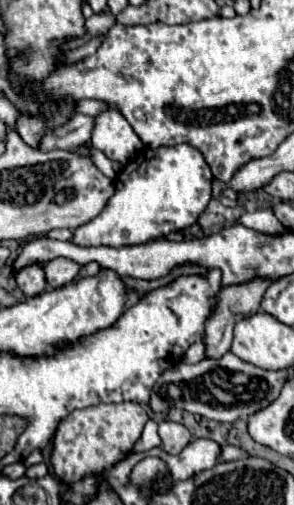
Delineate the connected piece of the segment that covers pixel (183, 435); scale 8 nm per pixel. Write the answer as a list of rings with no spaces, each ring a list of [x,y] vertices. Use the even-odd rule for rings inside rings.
[[[162,422],[158,434],[162,438],[162,448],[168,454],[180,454],[180,450],[184,450],[184,446],[188,446],[188,442],[192,440],[190,432],[176,422]]]

